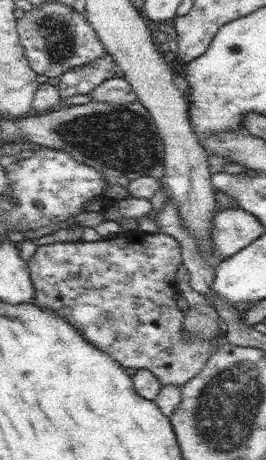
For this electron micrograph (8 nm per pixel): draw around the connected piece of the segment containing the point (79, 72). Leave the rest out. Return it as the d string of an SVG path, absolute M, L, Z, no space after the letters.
M107 53L91 64L71 68L59 77L61 98L89 94L107 79L120 75L120 68Z

